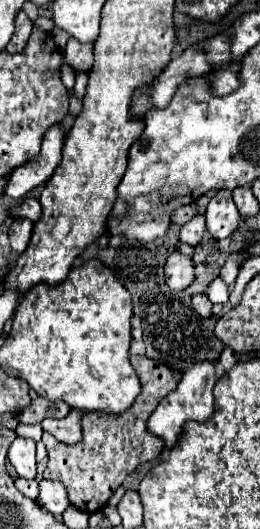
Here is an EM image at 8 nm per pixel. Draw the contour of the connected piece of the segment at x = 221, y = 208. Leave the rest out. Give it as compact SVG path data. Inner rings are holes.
M218 190L206 208L206 228L214 240L232 236L238 228L240 214L236 212L232 190Z

